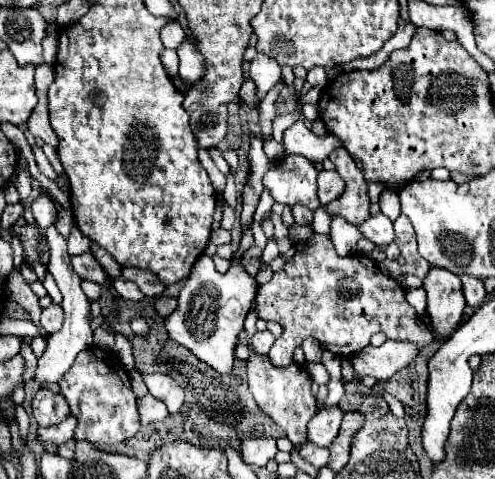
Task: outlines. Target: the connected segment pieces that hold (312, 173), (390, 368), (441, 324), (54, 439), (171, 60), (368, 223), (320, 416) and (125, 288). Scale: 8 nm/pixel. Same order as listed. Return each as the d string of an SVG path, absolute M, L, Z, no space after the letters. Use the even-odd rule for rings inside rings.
M286 156L272 162L264 176L264 186L272 192L274 200L286 206L306 206L310 210L320 208L317 194L317 175L313 163L304 156Z
M386 340L378 348L366 348L358 354L354 354L354 372L358 378L372 376L378 382L392 378L398 370L408 366L414 356L418 354L418 346L410 342L396 342L396 340Z
M430 268L424 290L428 294L428 314L436 340L446 340L464 318L464 294L456 274L442 268Z
M74 416L66 418L64 422L60 422L58 426L50 426L46 430L38 428L38 442L42 446L46 444L62 444L62 442L68 442L70 438L74 438L74 428L76 428L78 420Z
M162 50L160 54L160 62L166 70L166 74L170 78L174 78L178 74L178 56L176 56L176 50Z
M382 212L368 216L358 230L362 232L362 236L370 242L374 242L376 246L388 246L394 240L394 228L392 228L392 220L388 220Z
M338 406L330 410L318 410L310 420L308 440L316 446L324 446L324 448L330 446L340 430L340 420L342 420L342 412L338 410Z
M118 278L114 280L114 288L118 292L118 296L122 296L124 300L132 300L132 302L140 302L144 300L146 296L142 294L142 290L138 286L134 286L134 282L130 280L124 280L124 278Z

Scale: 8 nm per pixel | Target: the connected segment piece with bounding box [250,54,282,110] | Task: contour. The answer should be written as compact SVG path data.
M258 54L258 58L250 64L250 78L256 84L256 96L258 96L258 110L260 110L260 102L262 98L280 82L280 66L266 58L266 54Z

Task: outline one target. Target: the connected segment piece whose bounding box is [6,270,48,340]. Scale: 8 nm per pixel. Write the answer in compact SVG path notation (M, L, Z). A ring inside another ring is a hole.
M12 272L10 278L8 278L8 284L6 284L6 294L8 294L8 300L20 304L28 314L30 314L30 320L38 326L38 332L44 340L48 340L48 334L44 332L44 328L40 326L40 306L38 306L38 296L30 290L30 286L24 282L24 278L20 276L20 272Z

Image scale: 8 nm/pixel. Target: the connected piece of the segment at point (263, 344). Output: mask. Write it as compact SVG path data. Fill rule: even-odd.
M264 330L264 332L256 332L252 338L250 338L250 346L256 354L268 354L268 350L272 348L274 344L274 336L272 332Z

